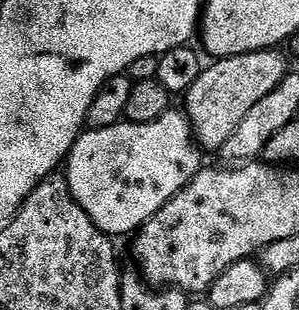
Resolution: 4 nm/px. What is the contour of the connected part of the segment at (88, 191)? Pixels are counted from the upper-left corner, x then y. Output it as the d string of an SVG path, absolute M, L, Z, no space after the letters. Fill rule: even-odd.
M171 110L156 118L156 122L123 122L116 126L83 131L64 161L64 175L76 202L80 202L84 214L92 218L92 222L101 232L111 238L126 235L129 237L137 233L144 226L144 222L156 215L176 193L184 190L184 186L192 182L195 174L202 171L204 161L201 155L203 153L198 147L198 141L194 139L194 131L185 111Z

